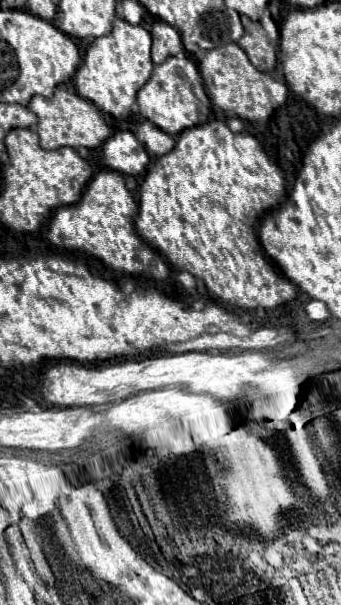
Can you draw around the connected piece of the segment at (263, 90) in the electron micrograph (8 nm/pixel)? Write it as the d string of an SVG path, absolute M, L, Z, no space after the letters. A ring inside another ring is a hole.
M226 44L222 48L208 50L198 64L206 92L212 102L228 114L236 114L248 122L268 122L282 102L288 98L288 88L282 82L276 82L266 72L258 72L248 60L246 52L238 44Z

